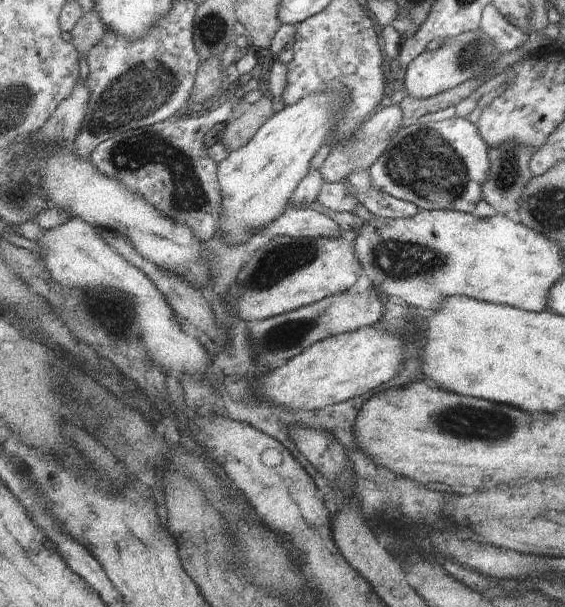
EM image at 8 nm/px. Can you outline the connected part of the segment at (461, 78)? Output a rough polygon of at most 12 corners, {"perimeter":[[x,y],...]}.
{"perimeter":[[480,28],[406,68],[405,97],[424,100],[480,78],[503,54]]}

